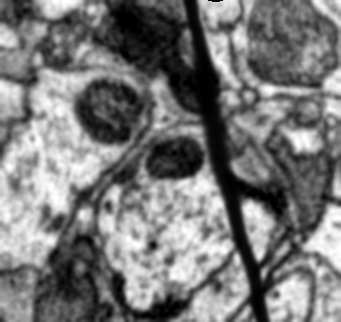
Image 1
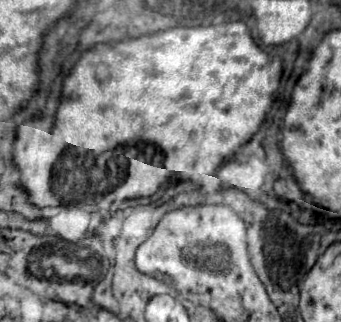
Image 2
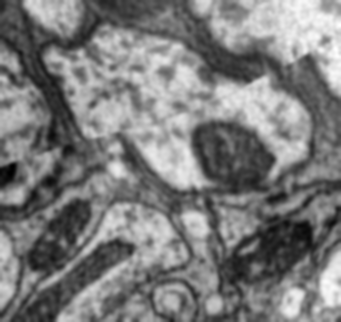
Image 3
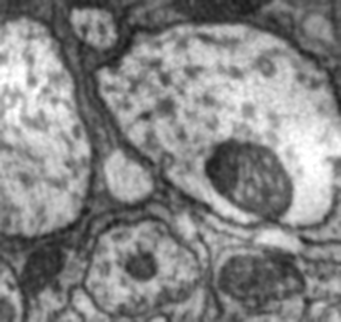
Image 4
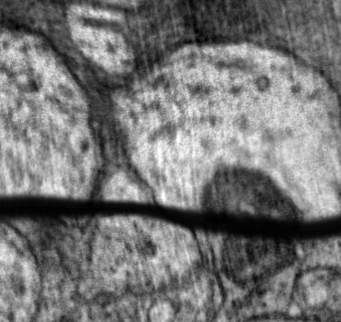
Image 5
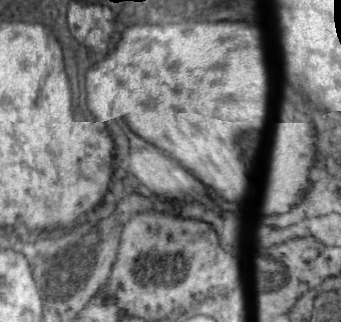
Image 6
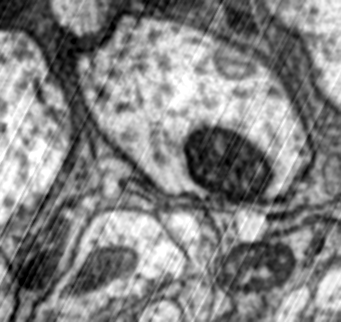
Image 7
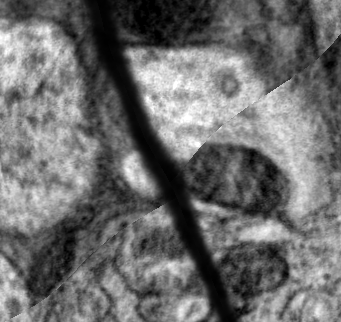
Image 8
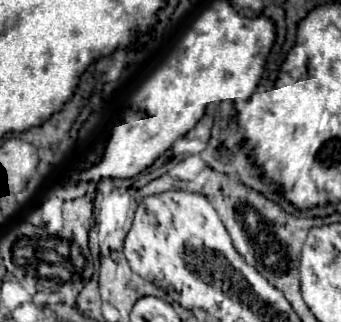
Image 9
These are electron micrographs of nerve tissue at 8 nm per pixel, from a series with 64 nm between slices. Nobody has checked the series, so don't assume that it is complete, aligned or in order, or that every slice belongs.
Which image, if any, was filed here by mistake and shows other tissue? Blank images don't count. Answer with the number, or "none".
1

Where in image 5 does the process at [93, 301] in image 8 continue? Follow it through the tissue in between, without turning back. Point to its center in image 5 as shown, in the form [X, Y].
[133, 254]

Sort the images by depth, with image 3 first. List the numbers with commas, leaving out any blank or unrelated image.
3, 9, 7, 2, 6, 8, 4, 5

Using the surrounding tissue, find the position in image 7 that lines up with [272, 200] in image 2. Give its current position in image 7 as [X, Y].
[58, 208]

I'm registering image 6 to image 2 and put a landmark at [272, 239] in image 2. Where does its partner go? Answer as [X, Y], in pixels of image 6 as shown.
[87, 247]

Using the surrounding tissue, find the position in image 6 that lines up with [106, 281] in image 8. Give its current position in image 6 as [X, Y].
[109, 308]

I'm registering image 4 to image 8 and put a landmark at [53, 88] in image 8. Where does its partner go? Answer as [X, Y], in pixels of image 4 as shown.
[41, 87]

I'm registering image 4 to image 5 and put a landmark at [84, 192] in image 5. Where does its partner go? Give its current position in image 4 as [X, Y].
[87, 172]

